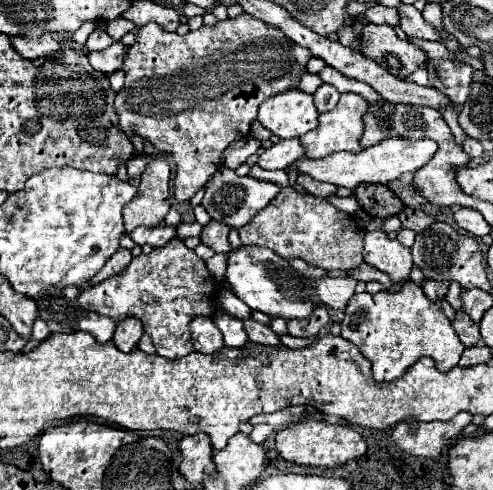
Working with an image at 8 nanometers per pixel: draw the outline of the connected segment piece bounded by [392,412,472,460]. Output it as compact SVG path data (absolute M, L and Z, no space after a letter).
M460 412L446 422L418 424L416 432L410 432L410 426L406 422L400 422L400 426L396 426L392 432L392 440L400 450L404 450L414 458L434 460L442 454L442 450L450 444L450 440L458 436L460 430L470 422L472 422L472 414L468 412Z

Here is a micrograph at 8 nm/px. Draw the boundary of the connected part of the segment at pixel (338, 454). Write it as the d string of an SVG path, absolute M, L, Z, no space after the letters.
M306 414L306 420L298 424L290 424L280 430L274 438L276 452L282 460L298 466L316 466L316 468L334 468L338 464L346 464L352 458L360 458L366 452L366 442L360 432L346 424L330 424L320 420L316 414Z

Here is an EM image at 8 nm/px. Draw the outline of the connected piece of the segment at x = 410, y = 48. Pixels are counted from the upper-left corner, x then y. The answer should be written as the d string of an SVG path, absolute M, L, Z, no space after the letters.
M364 26L362 54L382 64L400 80L406 80L414 70L426 68L428 64L426 52L408 40L400 40L392 26Z

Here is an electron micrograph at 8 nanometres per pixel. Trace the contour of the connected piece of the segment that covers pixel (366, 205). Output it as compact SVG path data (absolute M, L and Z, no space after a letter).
M364 184L364 186L358 186L354 190L354 196L358 198L360 206L370 216L390 218L390 216L398 216L400 210L404 208L402 200L388 186L380 186L380 184Z

